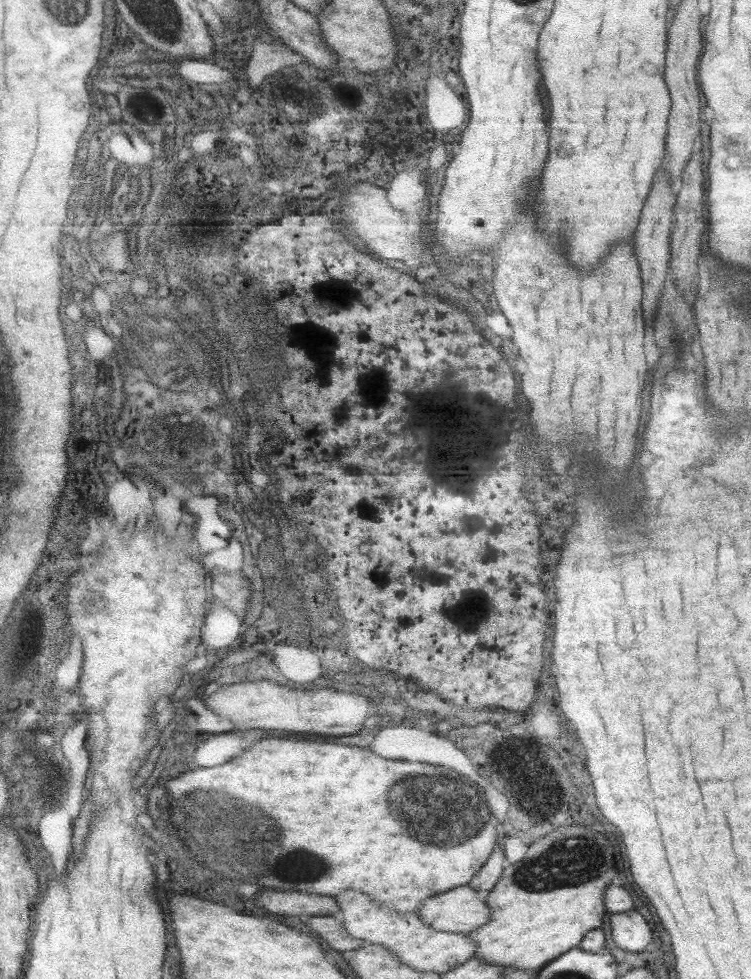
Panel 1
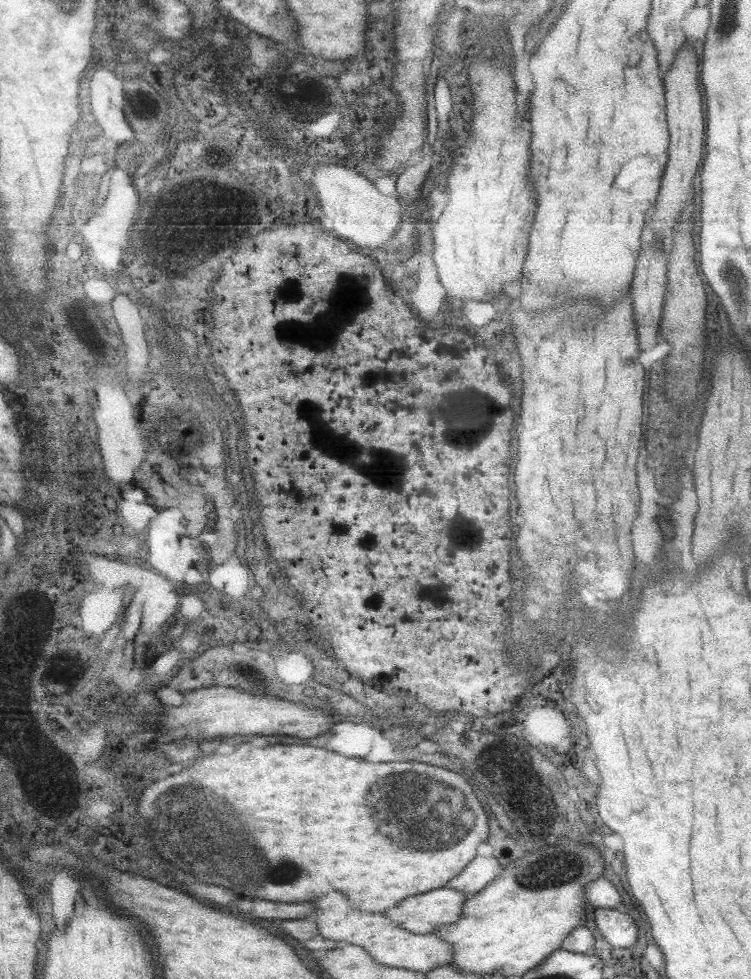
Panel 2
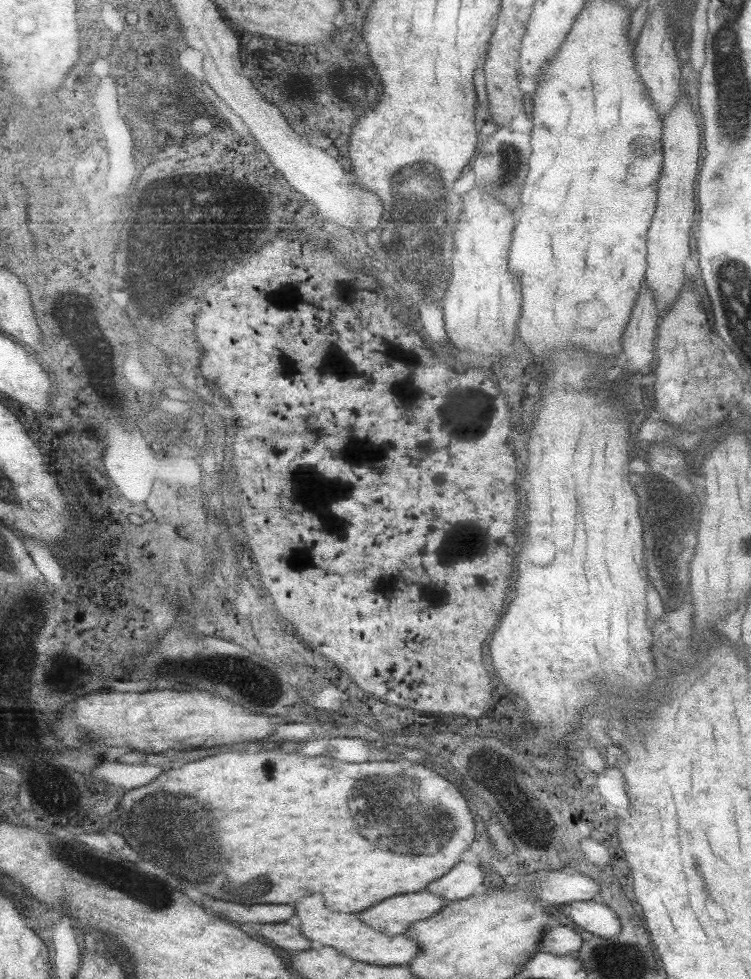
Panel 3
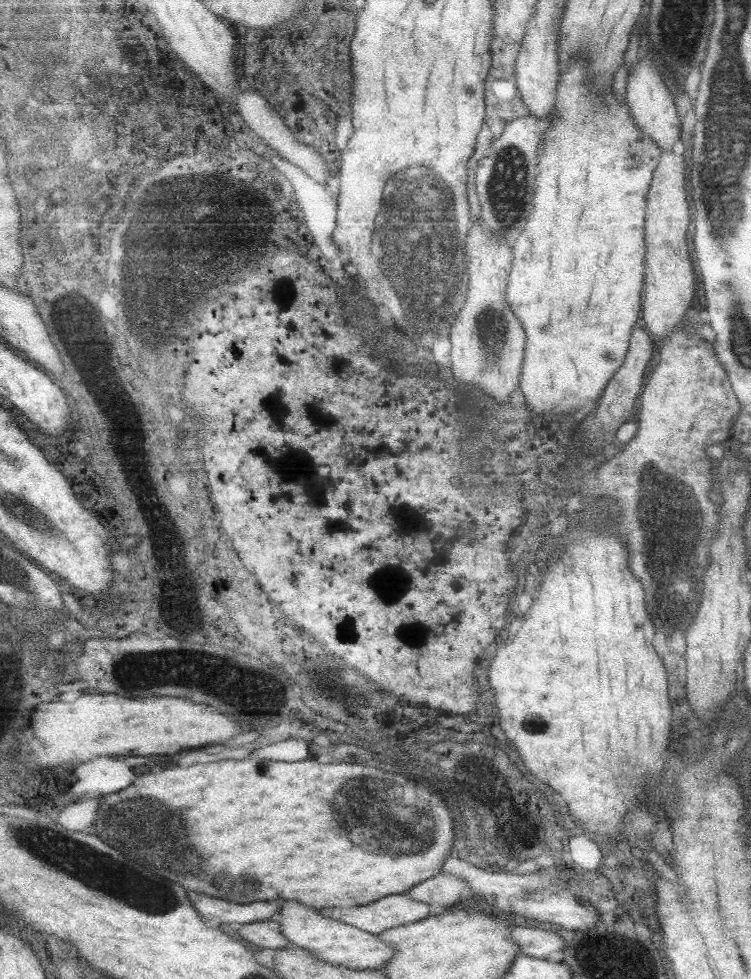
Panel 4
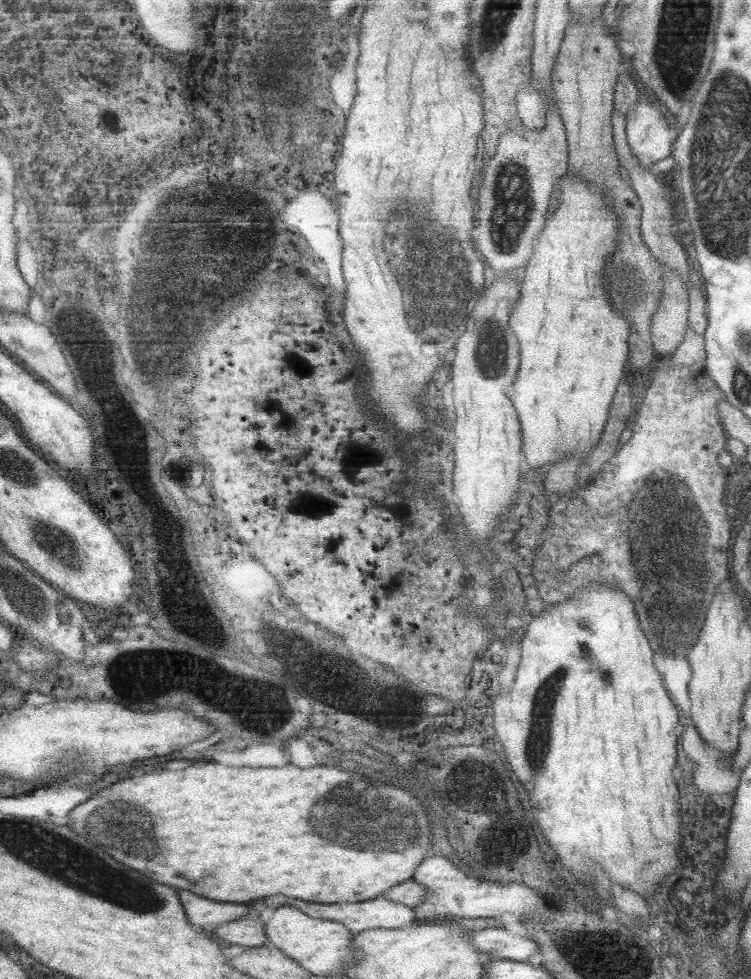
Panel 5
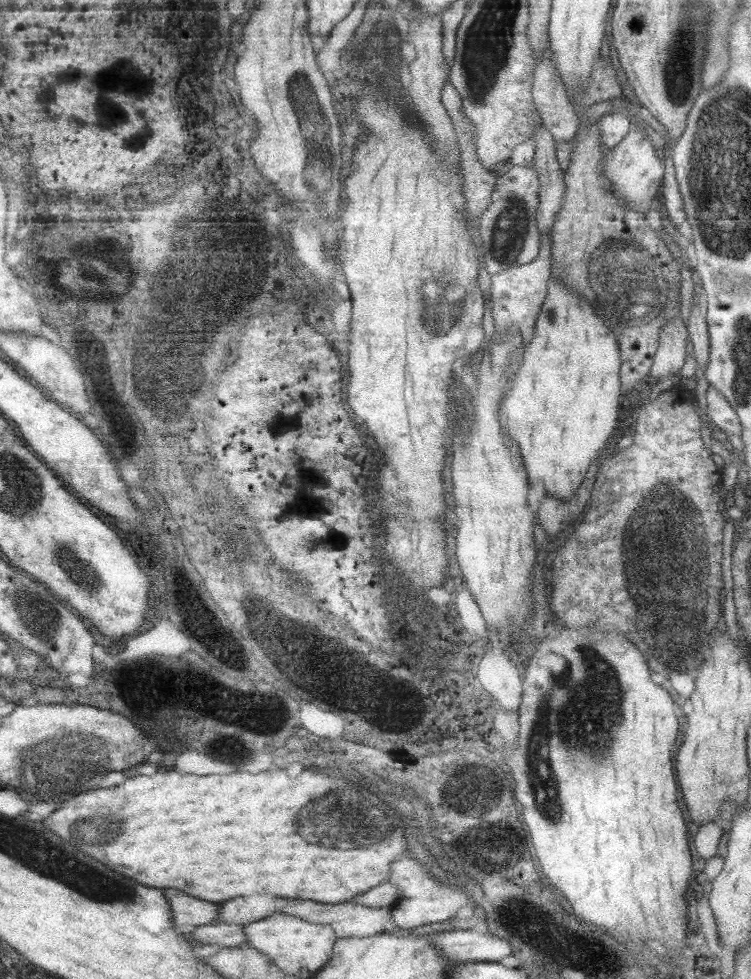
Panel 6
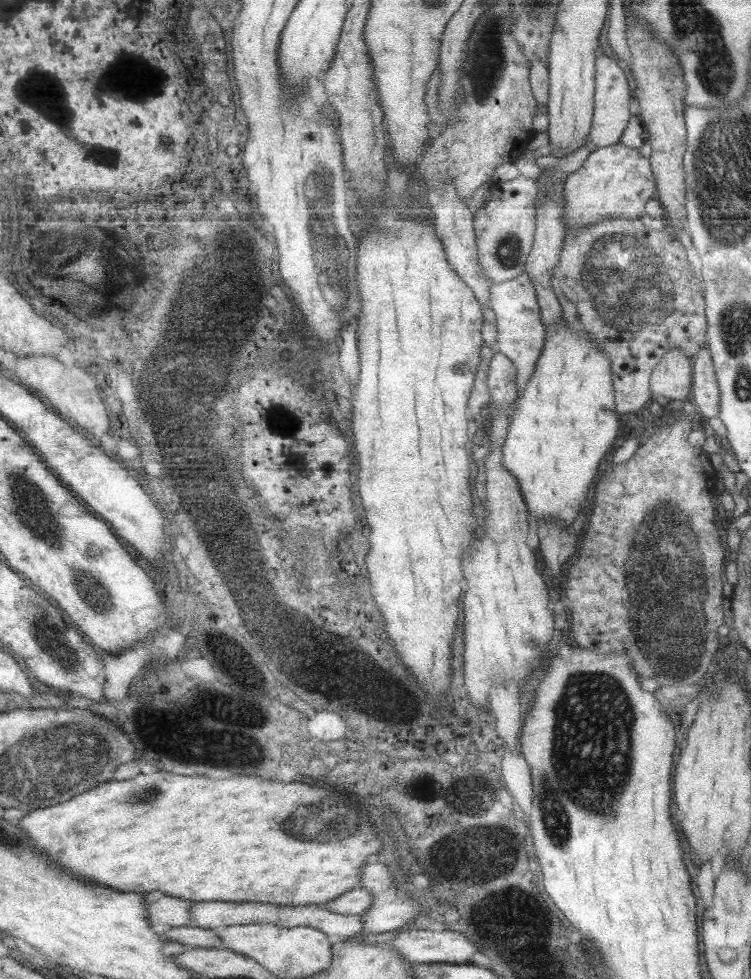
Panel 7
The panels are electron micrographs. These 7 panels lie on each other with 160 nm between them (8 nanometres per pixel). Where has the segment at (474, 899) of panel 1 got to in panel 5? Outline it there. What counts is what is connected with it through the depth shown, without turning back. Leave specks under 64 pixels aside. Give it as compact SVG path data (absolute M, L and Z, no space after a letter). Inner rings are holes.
M277 894L277 896L271 896L271 898L261 898L261 900L251 902L251 904L249 904L251 914L249 914L249 916L258 918L265 910L269 910L269 908L275 910L275 908L287 904L289 904L289 906L295 906L295 908L302 910L305 914L311 915L313 918L341 922L355 936L371 929L403 929L418 923L418 921L415 920L415 910L413 907L407 906L401 902L393 902L385 896L363 902L323 904L303 902L303 900L295 900L295 898L287 898L287 896L279 896L279 894Z

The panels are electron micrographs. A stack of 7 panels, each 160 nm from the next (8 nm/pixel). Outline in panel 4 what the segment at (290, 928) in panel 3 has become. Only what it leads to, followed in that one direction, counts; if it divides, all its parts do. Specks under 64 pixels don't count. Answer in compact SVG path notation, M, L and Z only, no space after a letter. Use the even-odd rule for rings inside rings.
M263 920L263 922L253 922L241 925L236 928L237 934L256 948L280 949L291 945L292 942L283 935L283 927L273 920Z

